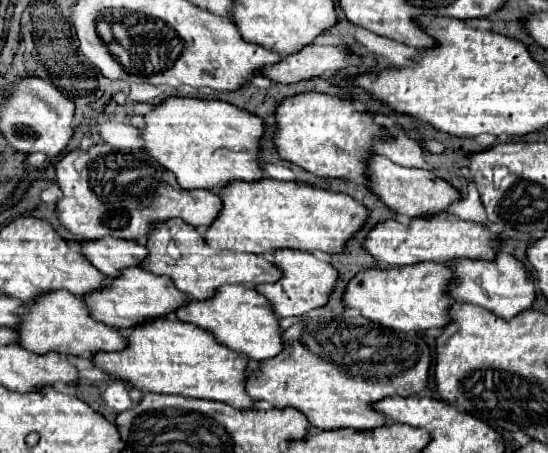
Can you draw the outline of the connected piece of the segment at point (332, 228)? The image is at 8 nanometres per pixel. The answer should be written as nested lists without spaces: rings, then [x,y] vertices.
[[[261,180],[261,182],[231,182],[219,192],[223,200],[223,210],[219,218],[205,230],[205,238],[215,250],[233,250],[247,254],[275,254],[277,250],[291,248],[301,252],[323,252],[323,254],[341,254],[349,238],[355,236],[367,224],[369,210],[353,200],[347,194],[319,190],[303,182],[279,182],[279,180]]]

